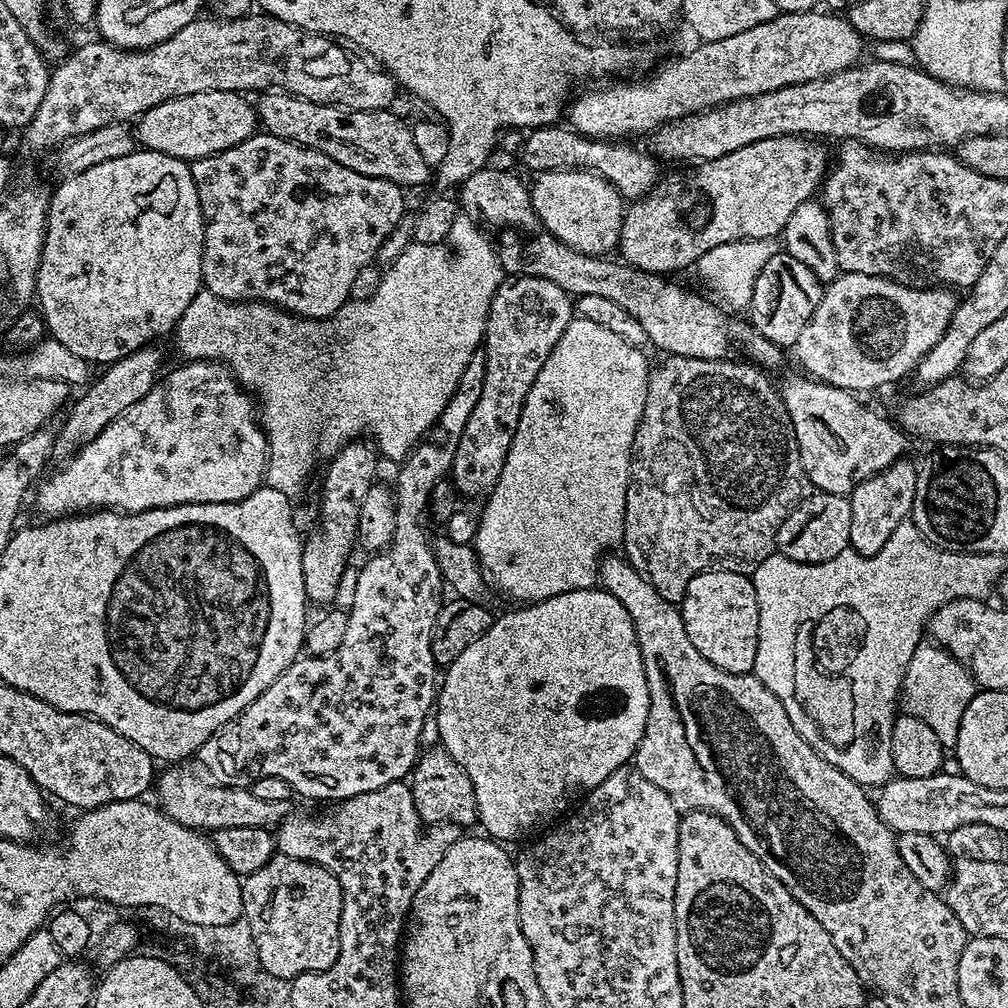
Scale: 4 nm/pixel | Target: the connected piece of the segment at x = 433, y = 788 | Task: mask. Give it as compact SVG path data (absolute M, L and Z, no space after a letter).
M433 745L421 751L410 773L408 784L411 797L414 798L414 808L427 825L452 823L467 828L479 819L470 776L454 762L453 756L443 745Z

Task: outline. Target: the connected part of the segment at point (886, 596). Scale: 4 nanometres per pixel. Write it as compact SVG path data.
M911 519L904 520L890 534L890 542L878 550L878 554L873 556L859 556L857 552L847 550L838 554L836 558L828 562L818 562L817 564L803 564L802 562L792 561L790 558L773 554L768 556L751 573L750 579L756 597L758 598L758 654L754 658L752 672L757 680L770 690L782 702L786 714L790 714L790 722L802 735L810 741L813 750L826 762L830 762L842 774L846 774L854 782L865 786L883 786L894 776L894 758L891 756L891 730L898 715L898 701L900 699L900 688L904 684L906 666L910 658L914 658L914 650L922 643L922 637L926 632L928 620L932 617L943 604L948 604L951 600L984 600L988 595L993 595L997 587L1000 575L1006 571L1004 564L1005 557L1000 554L977 554L975 552L951 552L945 548L934 546L923 536L912 523Z

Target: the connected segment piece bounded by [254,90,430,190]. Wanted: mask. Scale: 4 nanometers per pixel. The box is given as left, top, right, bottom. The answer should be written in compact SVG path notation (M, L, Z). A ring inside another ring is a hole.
M276 90L261 93L257 100L254 104L257 119L269 135L318 150L326 154L326 158L334 158L334 162L358 170L358 174L386 178L405 190L416 188L427 180L429 183L430 165L422 154L418 154L418 146L414 146L409 121L399 120L395 111L354 110L343 108L341 104L319 104Z

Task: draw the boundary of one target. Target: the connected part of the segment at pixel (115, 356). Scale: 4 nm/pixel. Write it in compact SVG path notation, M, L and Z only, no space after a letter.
M134 150L122 158L110 158L110 162L98 162L98 166L90 166L90 170L82 170L82 174L65 176L59 183L48 202L48 221L44 231L42 258L36 275L35 299L38 304L40 300L38 312L44 318L47 335L62 342L62 346L66 346L70 354L78 354L78 358L88 361L92 366L96 364L107 366L116 360L126 358L134 350L149 347L159 336L164 336L167 332L169 335L182 318L182 314L186 314L186 306L190 306L190 302L202 290L204 219L198 202L198 190L194 186L189 161L147 150Z

